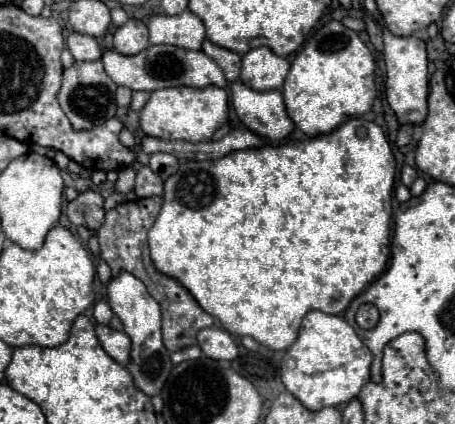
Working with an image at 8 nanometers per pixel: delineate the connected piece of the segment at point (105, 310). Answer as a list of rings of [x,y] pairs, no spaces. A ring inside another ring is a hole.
[[[101,301],[101,303],[97,303],[95,309],[93,309],[93,317],[95,317],[97,323],[109,325],[109,321],[111,321],[111,317],[113,317],[113,311],[111,311],[111,307],[109,307],[105,301]]]

